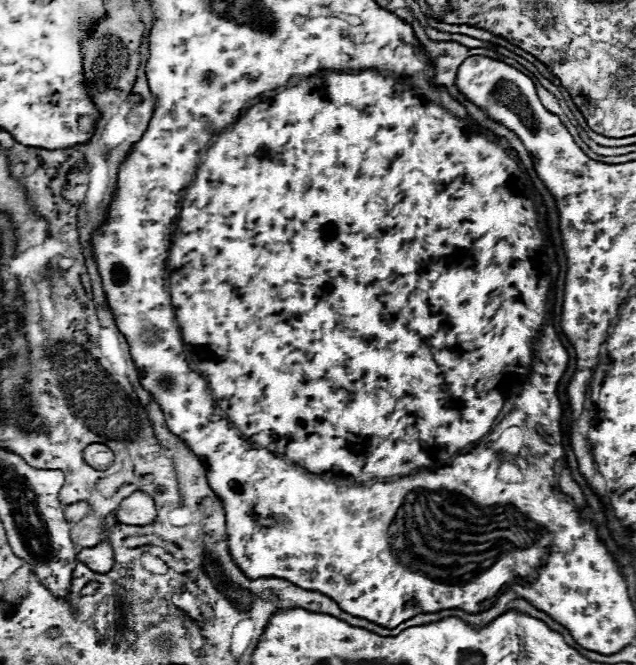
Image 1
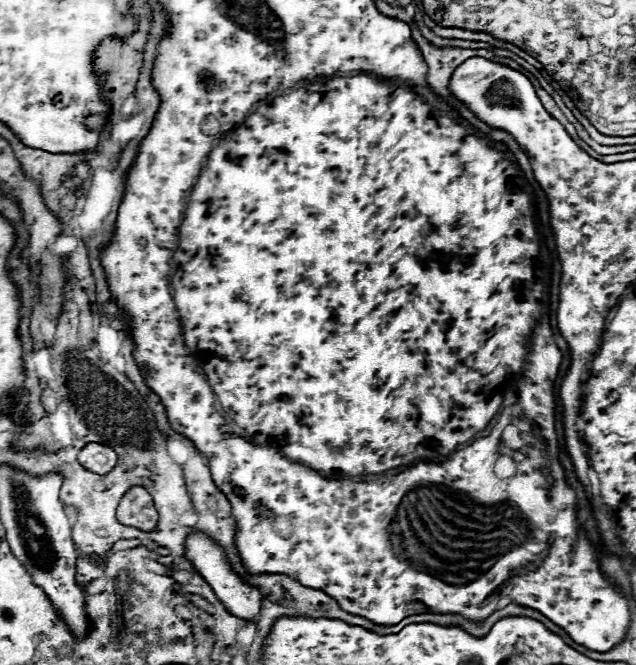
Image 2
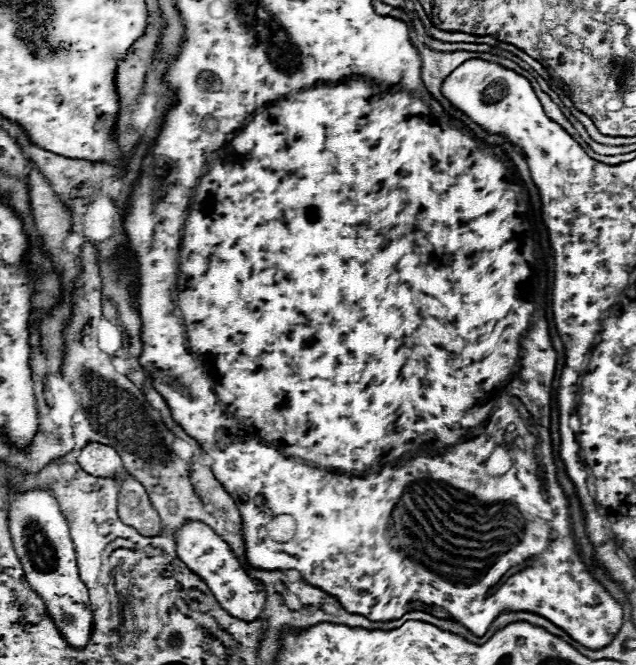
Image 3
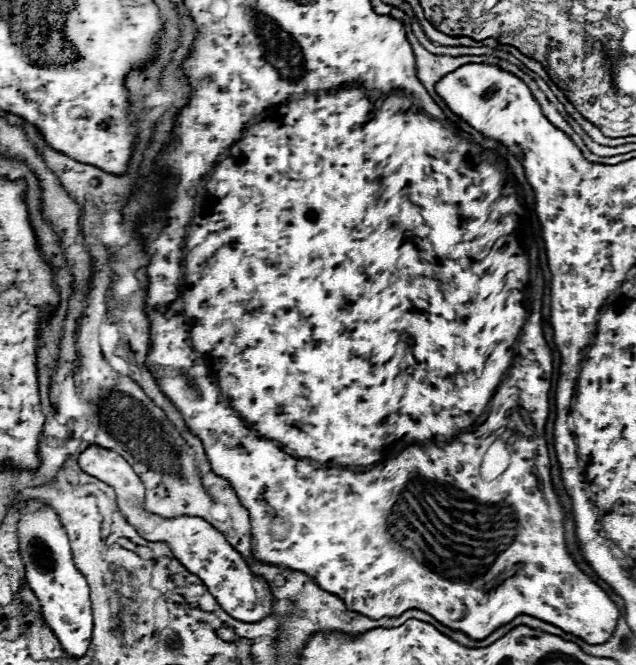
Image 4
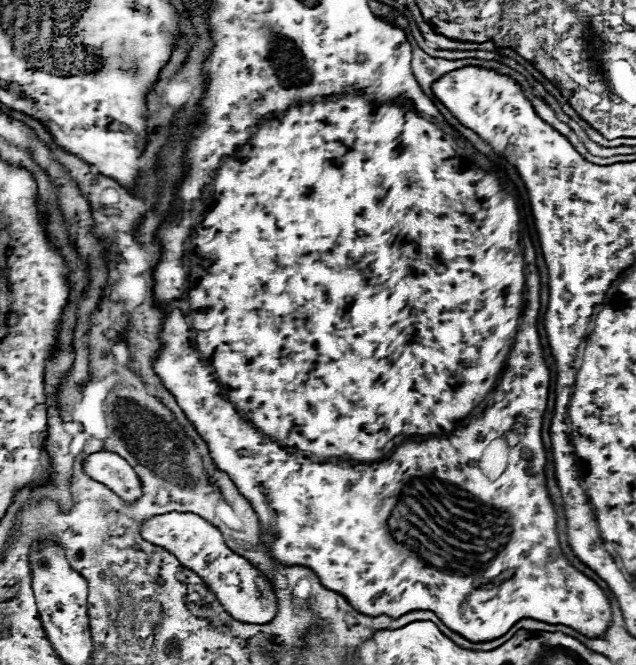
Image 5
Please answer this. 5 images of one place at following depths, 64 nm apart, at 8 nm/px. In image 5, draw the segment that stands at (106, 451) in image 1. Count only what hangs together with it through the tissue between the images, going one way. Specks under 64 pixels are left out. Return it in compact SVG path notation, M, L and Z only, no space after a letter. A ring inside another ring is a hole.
M92 452L84 460L84 472L90 478L102 478L102 482L114 490L126 504L132 504L142 496L142 484L136 472L116 452ZM174 512L166 516L148 518L140 526L140 534L144 540L152 544L164 546L180 560L182 566L196 572L232 618L250 620L250 622L262 622L262 620L270 622L276 616L278 602L270 580L264 574L260 574L246 558L232 552L226 546L220 530L214 528L204 518L200 518L198 514ZM260 576L262 576L262 582L260 582Z

